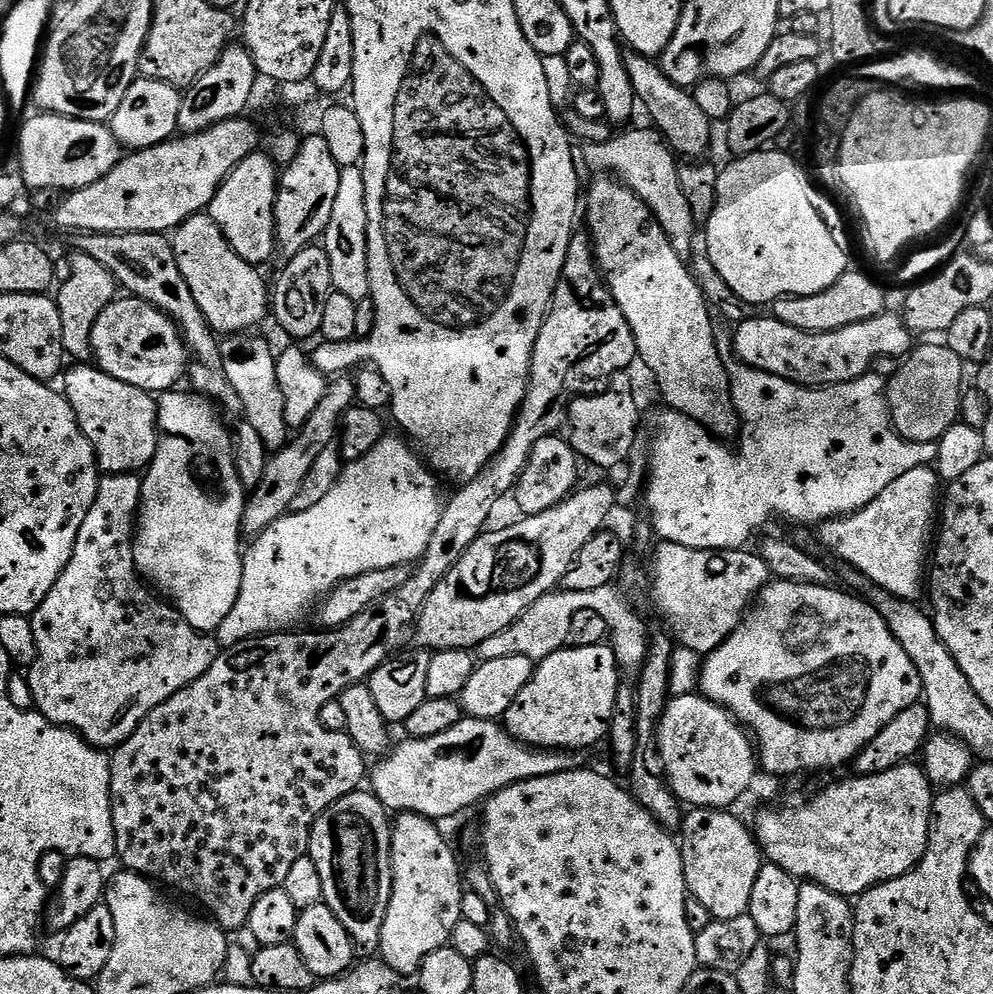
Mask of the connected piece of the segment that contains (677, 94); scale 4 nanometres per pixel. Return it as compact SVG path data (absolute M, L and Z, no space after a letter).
M625 51L624 62L630 74L630 82L634 86L637 101L648 111L651 127L662 137L664 144L677 157L700 158L708 148L708 139L712 136L713 125L702 114L695 95L689 89L679 88L670 82L655 59L639 56L637 52Z

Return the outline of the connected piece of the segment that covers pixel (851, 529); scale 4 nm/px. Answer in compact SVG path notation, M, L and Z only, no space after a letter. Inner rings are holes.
M931 467L910 470L902 474L902 478L890 482L890 486L862 510L823 521L819 525L820 540L875 587L886 589L898 600L919 601L919 596L926 592L924 559L930 556L928 535L934 532L940 487L942 481Z

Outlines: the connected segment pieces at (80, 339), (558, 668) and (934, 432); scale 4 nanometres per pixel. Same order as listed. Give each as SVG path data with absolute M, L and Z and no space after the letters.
M77 251L75 255L76 257L71 257L70 260L72 265L70 282L59 285L60 293L55 293L54 299L62 318L62 342L65 353L71 359L73 356L73 361L88 362L93 359L92 331L94 322L98 322L102 310L106 310L106 306L117 299L118 285L106 270L106 266L94 262L94 258L90 258L85 252Z
M605 642L598 646L582 646L581 648L563 647L559 652L552 653L539 661L533 671L530 682L526 682L522 694L514 698L510 710L502 718L508 733L517 740L532 748L549 750L585 750L603 741L612 725L612 715L616 712L616 699L622 683L622 669L616 663L616 655L611 643Z
M947 343L924 344L915 349L903 361L904 364L892 380L887 381L886 395L888 410L892 414L892 426L904 437L915 444L935 444L952 424L961 419L960 401L965 391L965 361L950 350Z

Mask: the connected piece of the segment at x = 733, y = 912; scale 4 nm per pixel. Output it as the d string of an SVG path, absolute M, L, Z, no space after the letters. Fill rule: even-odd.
M692 808L684 817L682 829L682 851L684 853L684 873L691 899L702 902L710 910L713 921L735 920L747 913L750 894L754 894L754 882L758 882L758 870L762 863L762 849L754 835L733 813L718 808Z

